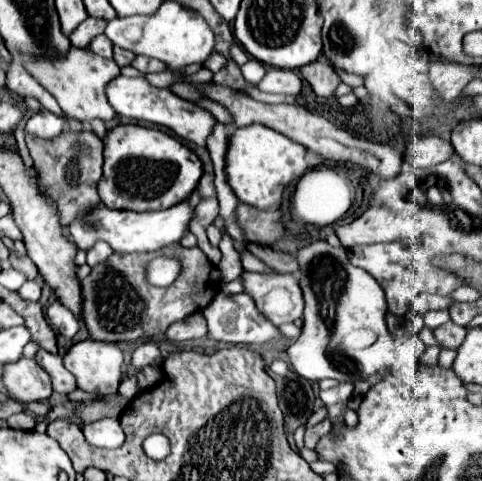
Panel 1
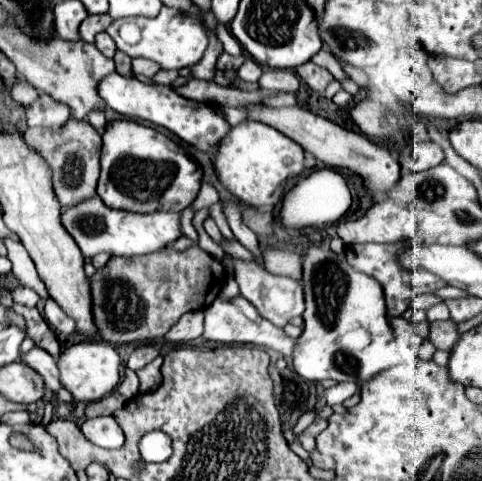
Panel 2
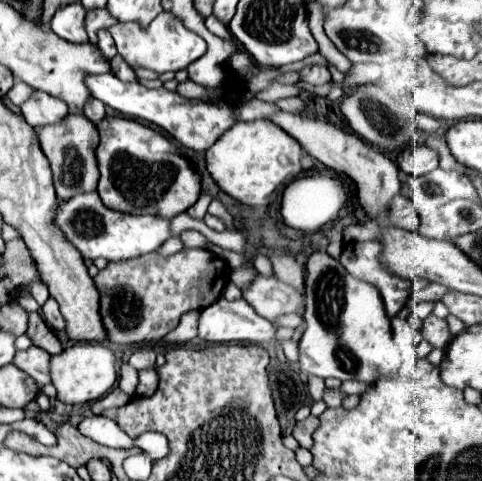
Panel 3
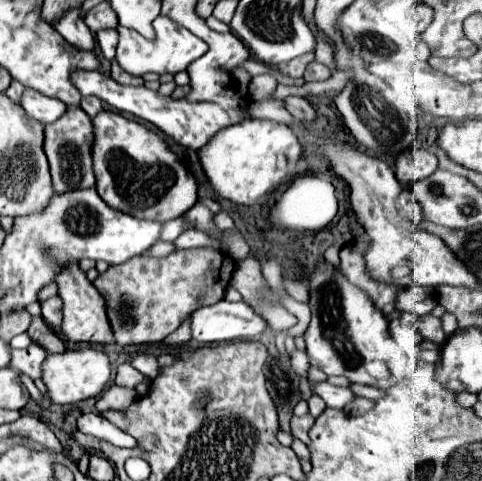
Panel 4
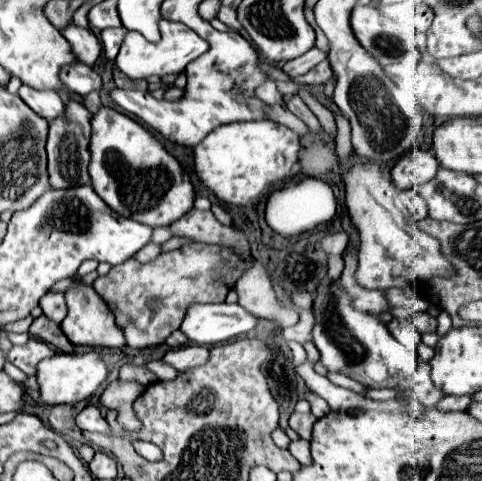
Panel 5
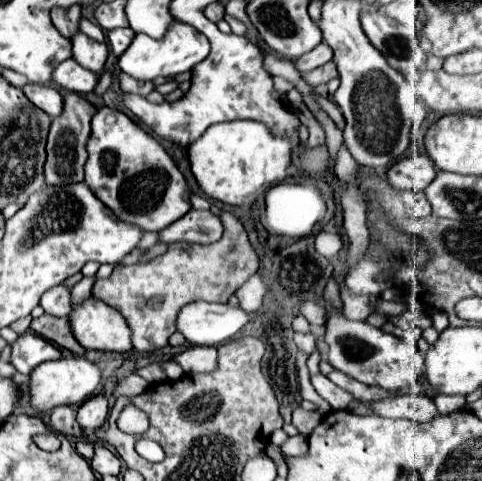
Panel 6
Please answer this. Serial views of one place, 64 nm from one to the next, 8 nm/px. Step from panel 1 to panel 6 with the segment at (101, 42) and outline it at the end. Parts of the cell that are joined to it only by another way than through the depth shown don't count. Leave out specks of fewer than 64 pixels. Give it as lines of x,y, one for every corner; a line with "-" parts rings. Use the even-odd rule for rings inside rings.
116,28
116,30
108,30
106,32
106,44
110,48
110,54
120,56
124,52
124,48
128,48
130,40
132,40
134,32
130,28

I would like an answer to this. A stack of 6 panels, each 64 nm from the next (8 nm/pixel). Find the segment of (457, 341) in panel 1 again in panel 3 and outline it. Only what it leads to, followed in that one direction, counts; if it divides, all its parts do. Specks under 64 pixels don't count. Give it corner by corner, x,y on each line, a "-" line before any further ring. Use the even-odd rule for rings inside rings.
432,314
424,320
422,336
424,336
424,340
428,340
434,348
442,348
442,350
446,350
448,344
452,342
452,338
454,338
454,336
450,334
450,330
448,330
448,322
446,322
446,320
440,320
440,318
432,316

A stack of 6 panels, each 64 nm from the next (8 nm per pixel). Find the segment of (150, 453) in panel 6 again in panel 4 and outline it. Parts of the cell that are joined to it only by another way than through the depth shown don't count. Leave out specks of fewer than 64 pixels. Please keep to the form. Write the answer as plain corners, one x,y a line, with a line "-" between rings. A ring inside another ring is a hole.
82,414
78,418
78,430
82,434
94,436
98,440
110,442
120,448
136,448
136,438
132,438
126,432
120,432
120,428
116,428
112,422
108,422
100,414

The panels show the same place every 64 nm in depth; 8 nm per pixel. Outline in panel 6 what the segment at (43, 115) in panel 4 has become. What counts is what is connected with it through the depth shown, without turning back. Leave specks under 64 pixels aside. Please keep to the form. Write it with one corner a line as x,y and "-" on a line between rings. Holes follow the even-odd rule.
26,84
22,88
22,92
28,96
28,100
44,110
50,118
56,118
60,116
62,112
62,96
60,92
54,88
54,86
38,86
38,84

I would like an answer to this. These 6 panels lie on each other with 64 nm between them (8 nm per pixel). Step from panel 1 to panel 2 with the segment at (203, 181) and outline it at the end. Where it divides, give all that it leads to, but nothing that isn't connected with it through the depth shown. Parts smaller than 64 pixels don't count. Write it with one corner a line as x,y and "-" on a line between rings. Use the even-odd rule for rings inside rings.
202,182
202,188
200,188
200,192
198,192
196,200
194,200
194,210
200,210
200,208
204,208
208,204
216,204
218,200
220,200
218,190
212,184

